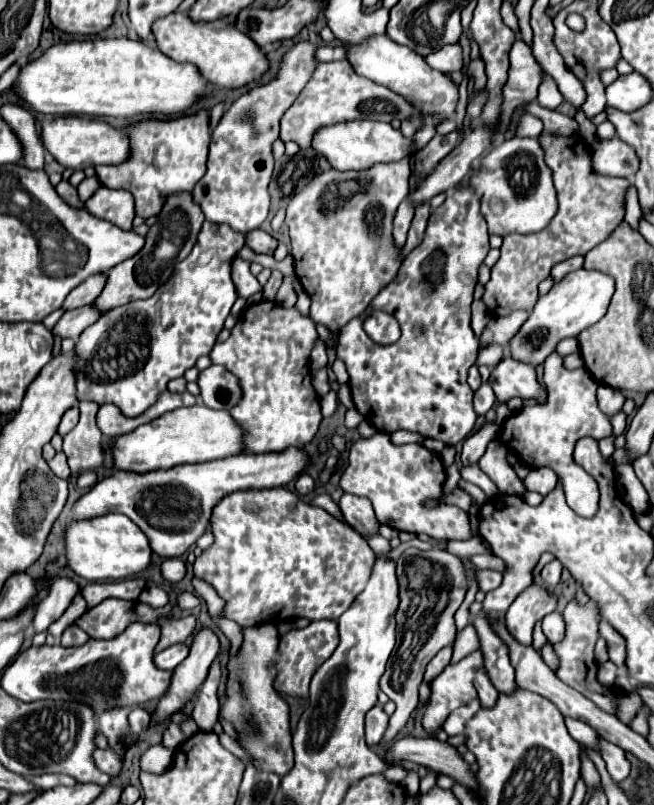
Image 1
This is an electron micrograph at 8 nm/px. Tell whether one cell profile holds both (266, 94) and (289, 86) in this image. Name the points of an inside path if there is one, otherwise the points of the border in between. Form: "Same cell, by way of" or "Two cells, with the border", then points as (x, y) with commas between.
Same cell, by way of (278, 86)

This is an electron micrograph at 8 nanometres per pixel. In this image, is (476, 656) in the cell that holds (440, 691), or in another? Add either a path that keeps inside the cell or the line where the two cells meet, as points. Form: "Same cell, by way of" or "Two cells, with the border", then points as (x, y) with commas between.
Same cell, by way of (448, 684), (461, 674)

